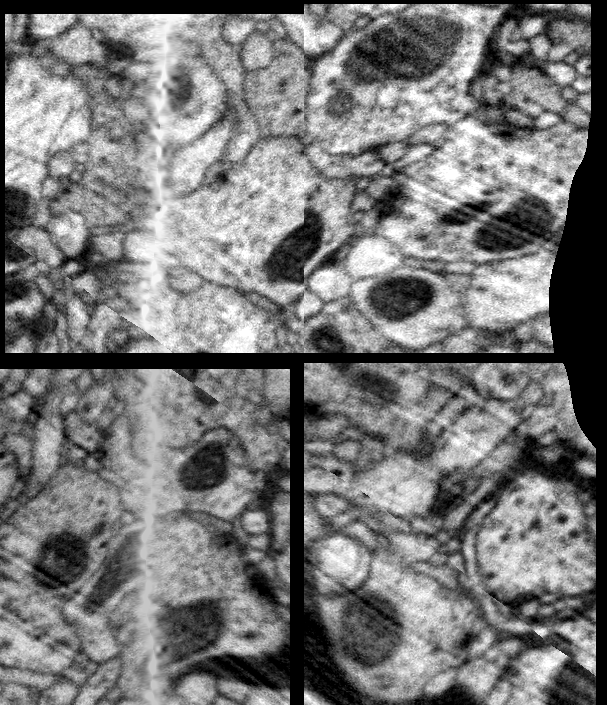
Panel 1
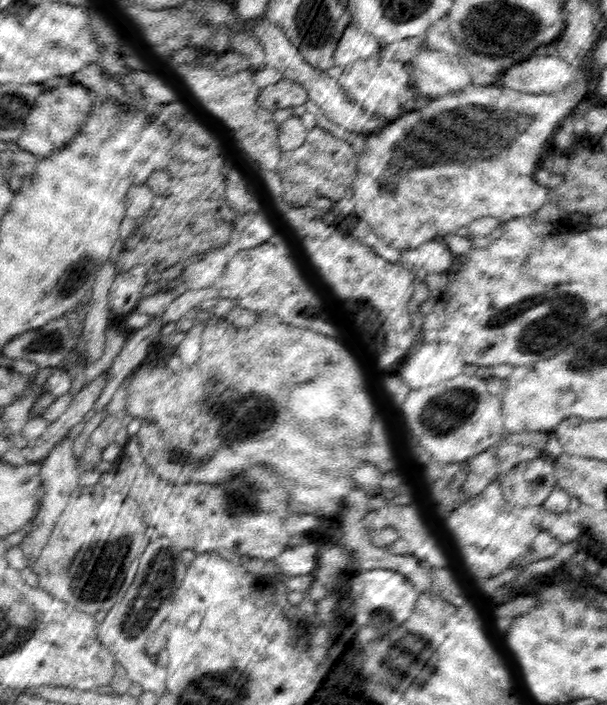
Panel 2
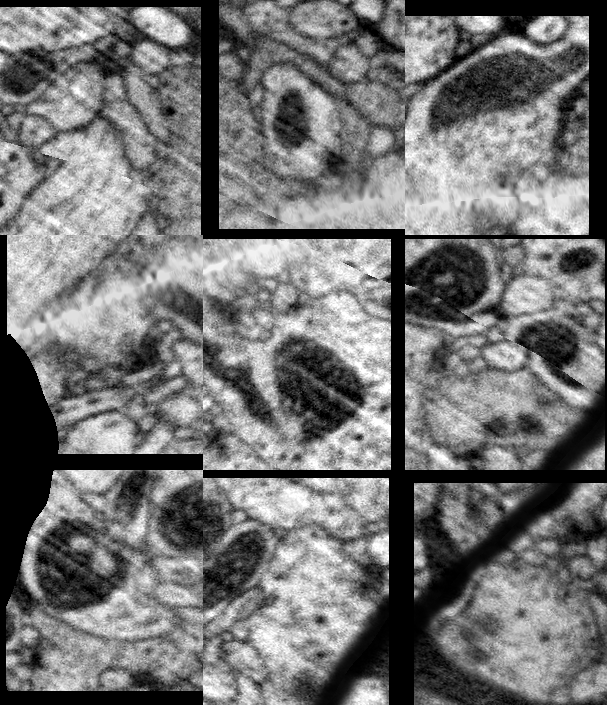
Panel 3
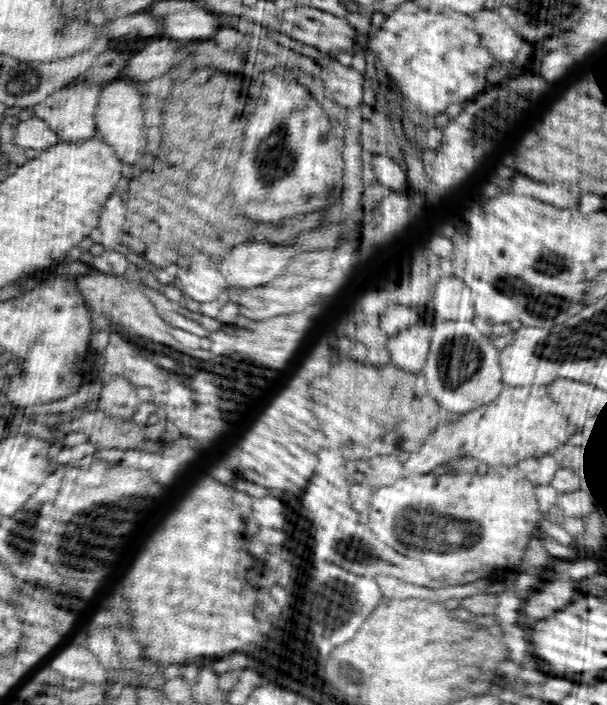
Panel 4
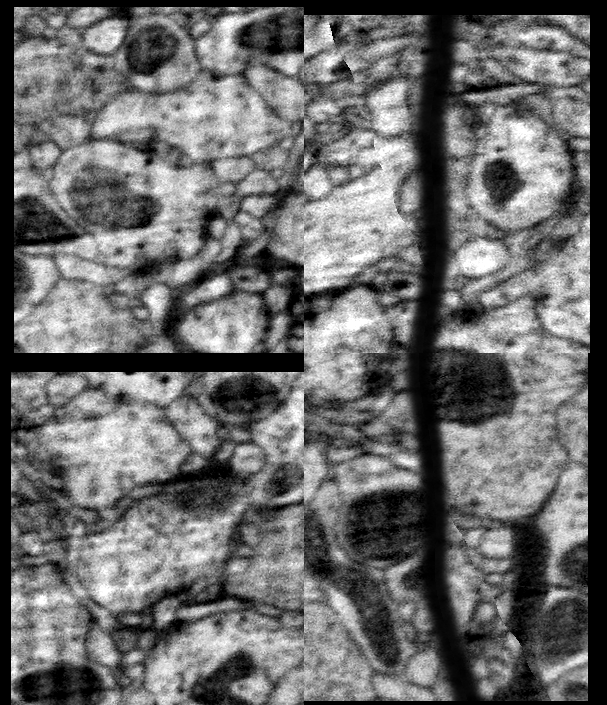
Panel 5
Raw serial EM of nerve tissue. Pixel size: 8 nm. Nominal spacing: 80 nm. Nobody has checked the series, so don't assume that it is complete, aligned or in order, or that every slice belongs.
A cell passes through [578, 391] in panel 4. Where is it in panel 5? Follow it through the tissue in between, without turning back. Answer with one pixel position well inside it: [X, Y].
[291, 100]

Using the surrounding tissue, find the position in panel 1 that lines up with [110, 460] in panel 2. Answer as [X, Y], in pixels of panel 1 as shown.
[93, 446]

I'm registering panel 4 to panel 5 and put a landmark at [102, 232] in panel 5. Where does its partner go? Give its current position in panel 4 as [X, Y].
[427, 556]

